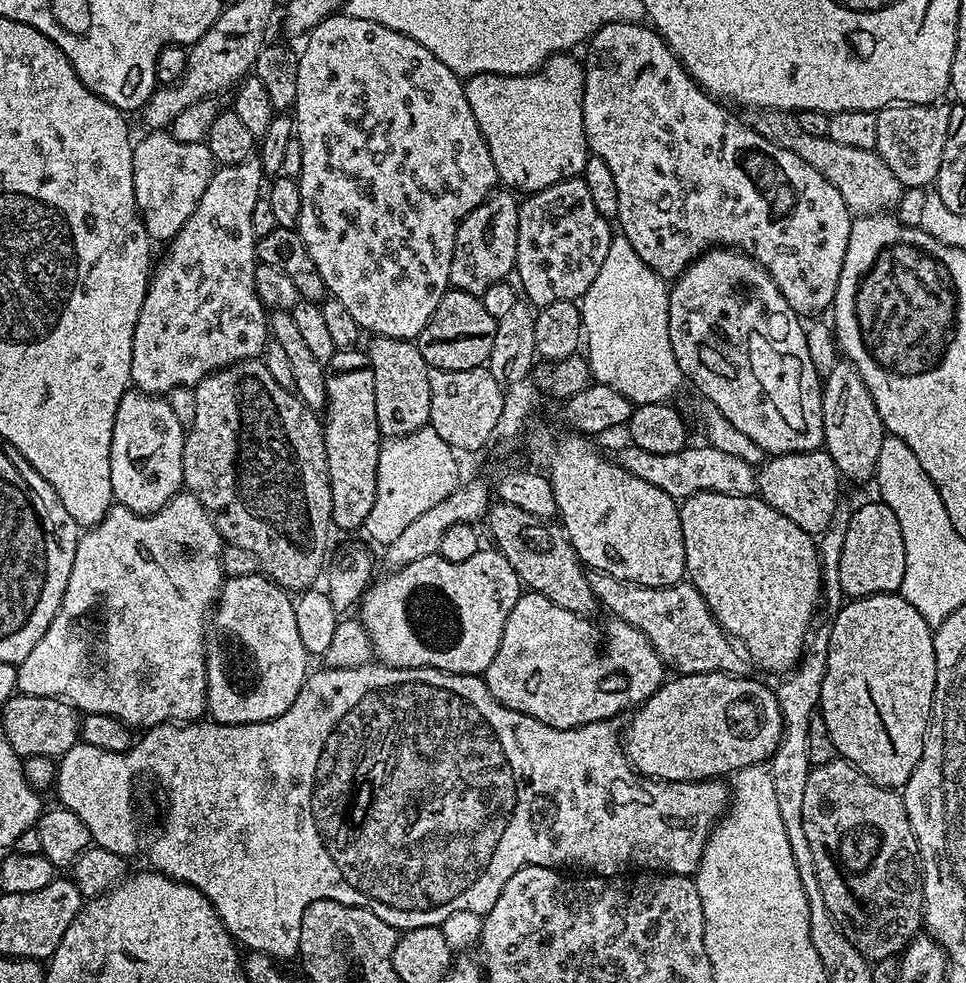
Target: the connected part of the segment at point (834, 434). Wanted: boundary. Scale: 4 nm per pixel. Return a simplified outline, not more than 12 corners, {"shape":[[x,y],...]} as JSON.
{"shape":[[862,374],[823,377],[823,447],[845,481],[876,475],[886,435]]}

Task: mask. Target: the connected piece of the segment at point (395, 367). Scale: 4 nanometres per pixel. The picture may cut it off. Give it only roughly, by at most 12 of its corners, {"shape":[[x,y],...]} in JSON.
{"shape":[[373,335],[374,406],[384,438],[430,418],[428,364],[411,340]]}

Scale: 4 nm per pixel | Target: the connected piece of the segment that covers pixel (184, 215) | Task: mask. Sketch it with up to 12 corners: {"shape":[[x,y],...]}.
{"shape":[[152,130],[132,150],[134,198],[170,242],[214,171],[207,143]]}

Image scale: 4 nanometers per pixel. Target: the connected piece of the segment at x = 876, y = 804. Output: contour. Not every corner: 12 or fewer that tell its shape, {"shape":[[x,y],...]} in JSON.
{"shape":[[813,767],[802,830],[826,910],[870,962],[921,931],[899,791]]}

